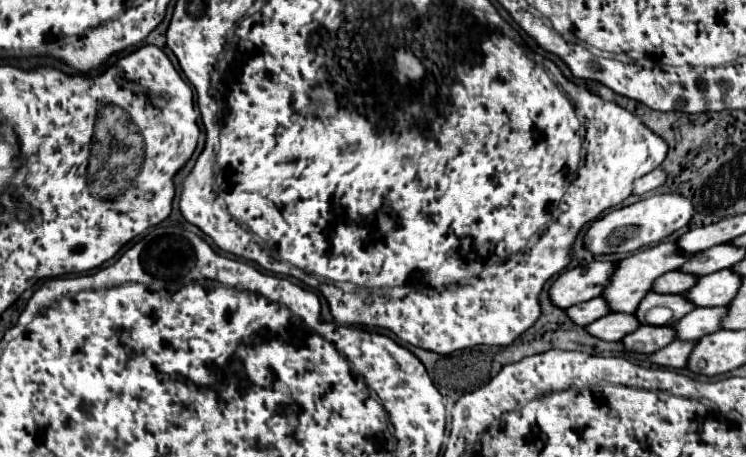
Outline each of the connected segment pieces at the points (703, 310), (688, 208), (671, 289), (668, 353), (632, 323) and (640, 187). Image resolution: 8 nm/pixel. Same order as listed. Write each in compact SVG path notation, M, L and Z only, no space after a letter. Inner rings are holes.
M697 307L683 319L679 319L673 327L677 331L677 339L681 341L697 341L703 335L719 331L719 323L723 323L723 315L727 315L727 307Z
M659 193L647 199L641 199L637 203L631 203L627 207L615 209L607 213L605 217L597 219L591 229L585 235L585 247L591 253L633 253L641 247L647 247L651 243L659 243L677 229L689 225L689 221L695 215L695 207L691 199L679 193Z
M669 271L667 275L661 275L655 285L653 291L657 293L687 293L695 283L699 281L699 277L695 275L685 275L683 271Z
M673 341L667 347L655 351L649 359L661 367L673 367L673 369L683 369L687 365L687 359L691 351L695 349L695 343L679 343Z
M609 313L609 315L597 319L595 323L587 325L585 329L603 341L619 341L625 335L629 335L631 331L635 331L639 325L641 323L639 323L639 319L635 319L635 313L631 313L631 315Z
M659 167L659 169L647 173L645 177L637 179L633 193L635 193L635 195L641 195L641 193L647 193L647 191L653 191L653 189L657 189L659 185L663 185L665 181L667 181L667 173Z

